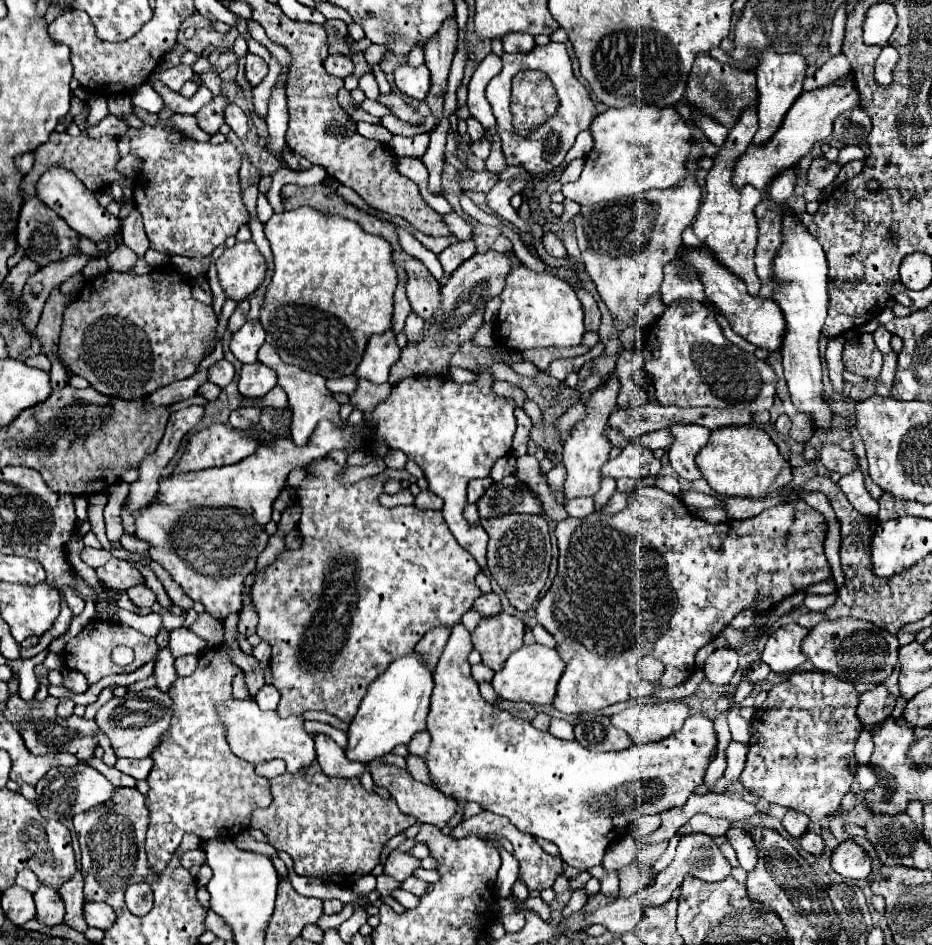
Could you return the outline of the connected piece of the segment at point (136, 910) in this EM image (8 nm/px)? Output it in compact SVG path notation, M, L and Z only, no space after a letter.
M130 885L126 889L126 905L132 915L148 915L152 909L152 903L146 903L144 899L136 899L136 885Z

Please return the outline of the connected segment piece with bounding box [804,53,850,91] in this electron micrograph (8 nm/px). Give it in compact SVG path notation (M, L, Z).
M842 53L836 57L830 57L812 77L804 79L804 91L814 91L820 87L826 87L826 85L834 83L838 77L844 77L848 73L850 73L848 59L844 59Z

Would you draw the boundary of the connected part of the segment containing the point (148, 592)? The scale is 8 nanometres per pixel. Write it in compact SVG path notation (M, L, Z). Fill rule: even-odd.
M146 583L132 585L126 593L128 593L130 601L132 601L136 607L152 607L152 605L156 603L156 595L154 595L154 591L152 591Z

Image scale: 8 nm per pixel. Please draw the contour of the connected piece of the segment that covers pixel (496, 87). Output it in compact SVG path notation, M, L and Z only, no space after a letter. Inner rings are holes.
M548 43L542 47L536 45L532 51L528 51L524 55L518 55L518 53L508 55L506 53L502 57L502 63L504 63L502 71L486 87L486 99L492 105L492 111L496 117L496 129L502 139L502 151L506 155L506 161L508 161L508 165L520 165L532 177L548 175L550 171L554 171L556 167L562 165L568 149L576 141L576 135L590 127L592 119L596 117L596 105L592 103L584 85L572 75L572 63L570 63L564 43ZM524 69L544 71L548 75L548 79L552 81L552 85L556 87L556 93L560 99L560 109L554 115L554 119L548 121L548 125L542 125L536 131L532 131L532 135L526 139L516 135L516 131L512 127L512 115L510 115L510 81L518 71L524 71Z

